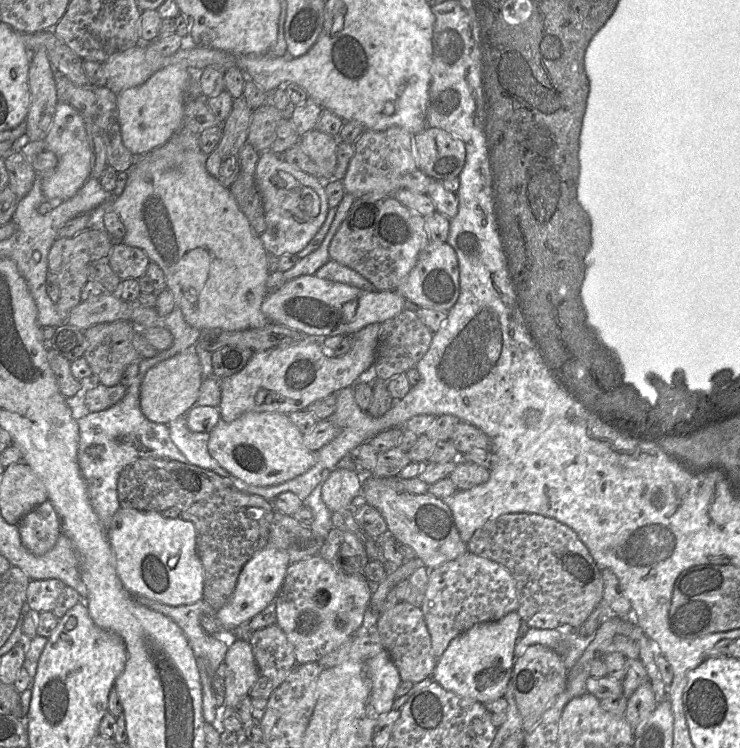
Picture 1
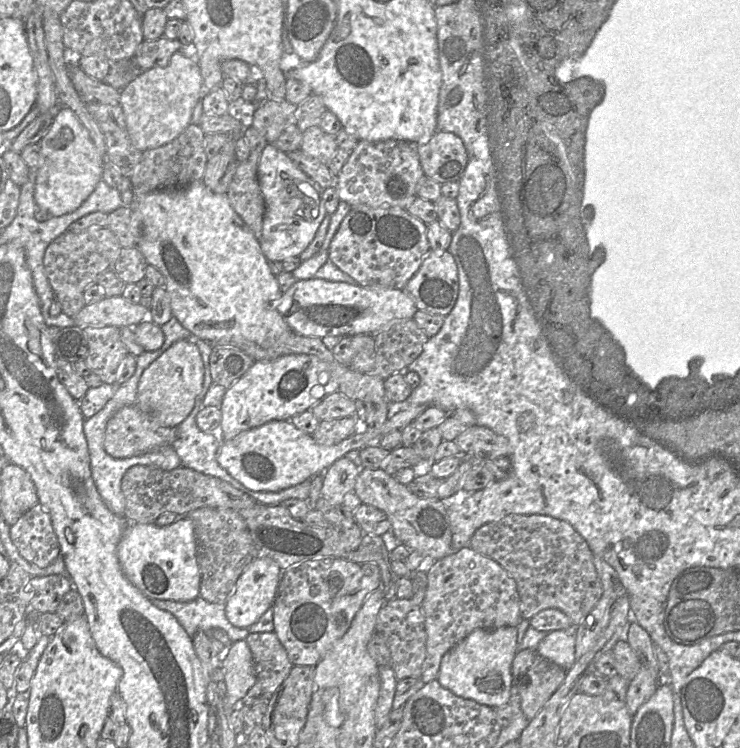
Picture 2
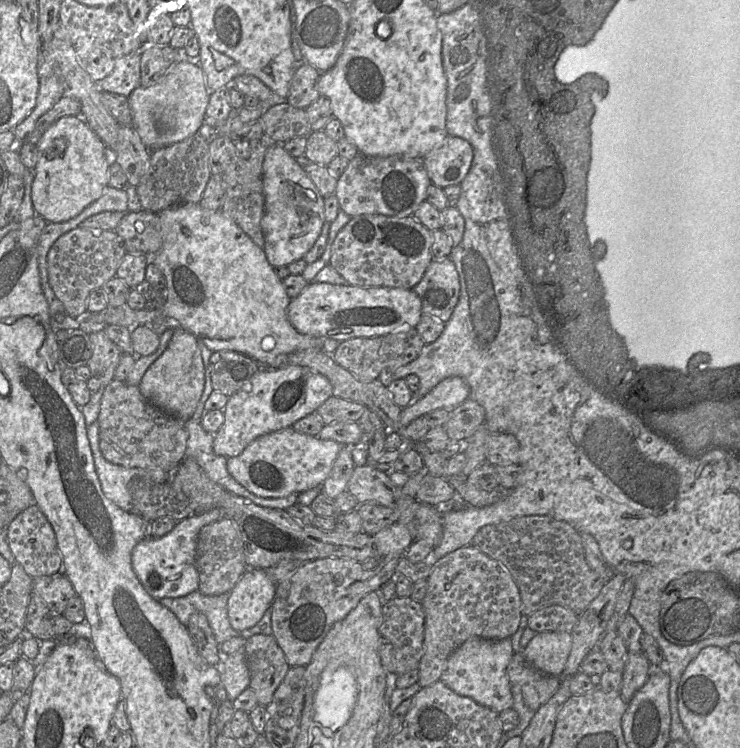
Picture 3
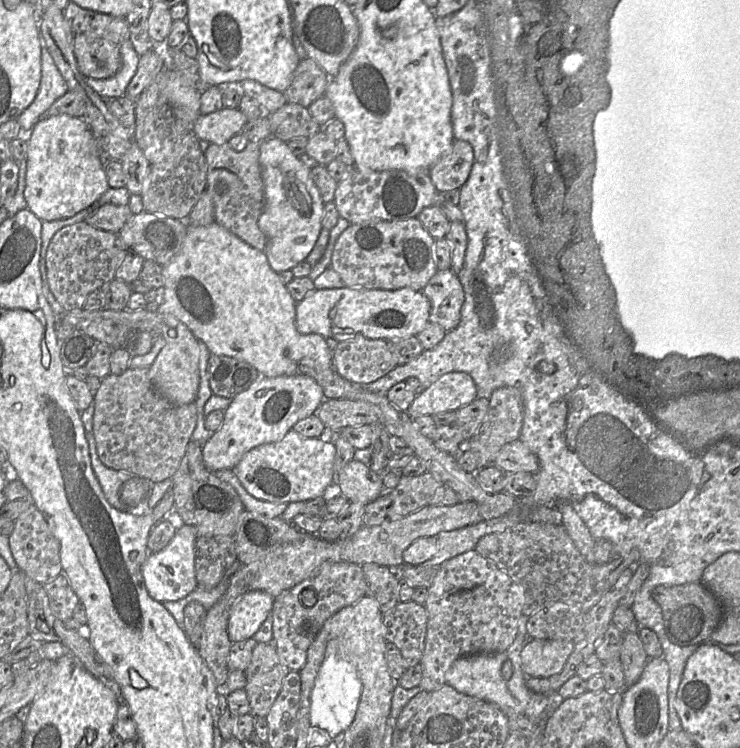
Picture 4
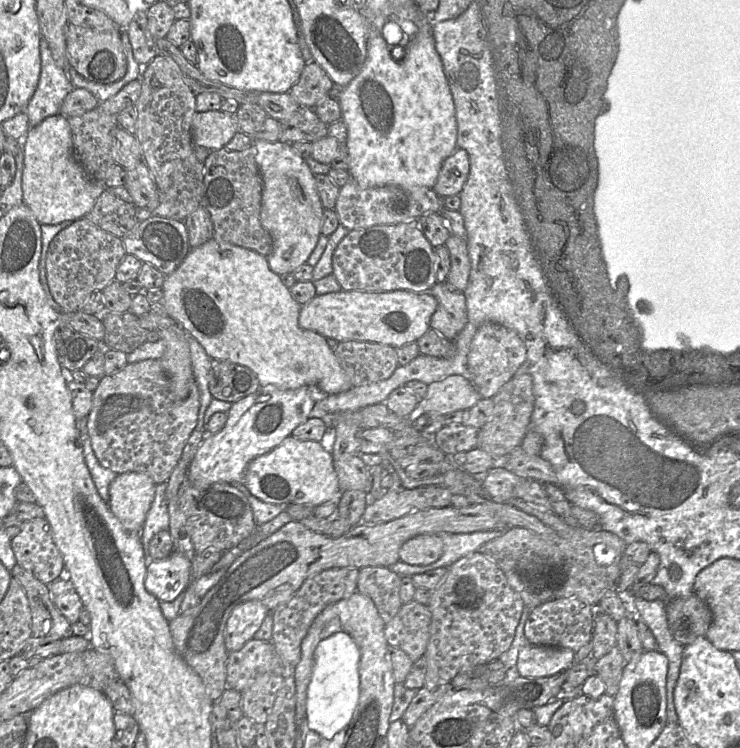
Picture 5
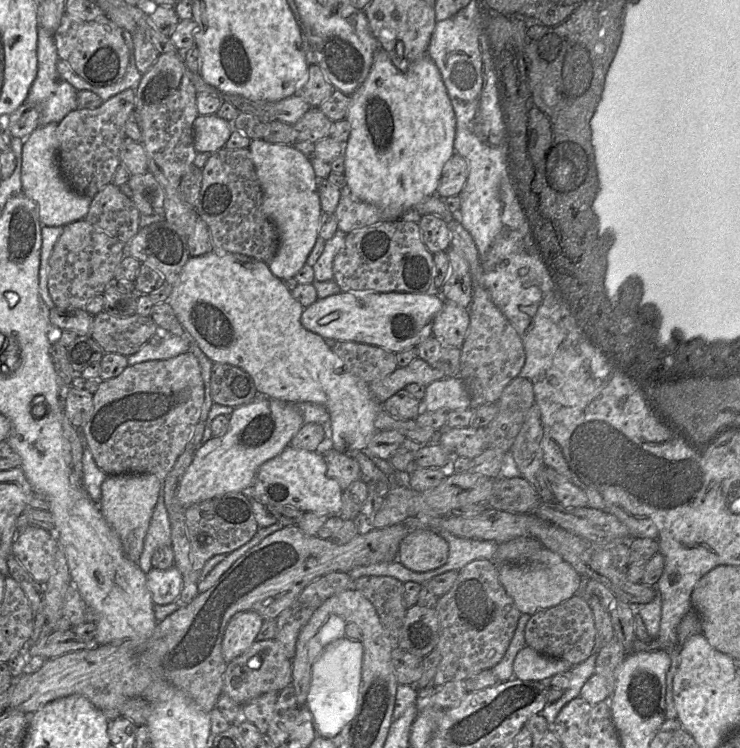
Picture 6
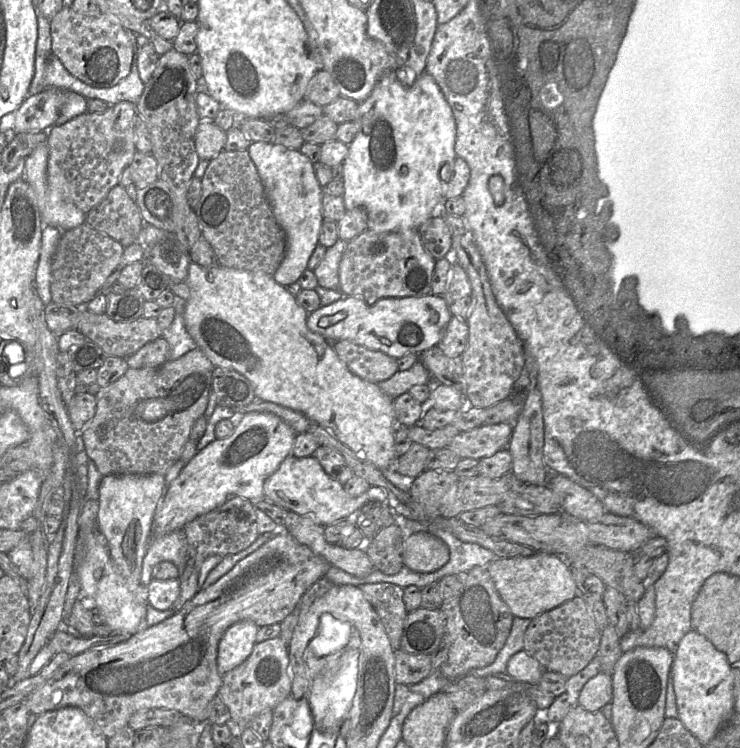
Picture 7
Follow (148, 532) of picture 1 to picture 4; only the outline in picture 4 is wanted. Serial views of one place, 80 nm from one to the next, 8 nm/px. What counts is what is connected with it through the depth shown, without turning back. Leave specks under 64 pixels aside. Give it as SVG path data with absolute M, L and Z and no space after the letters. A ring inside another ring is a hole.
M183 524L176 529L169 544L156 553L149 553L142 565L142 575L148 594L159 602L177 601L197 587L195 576L195 544L197 531L194 526Z

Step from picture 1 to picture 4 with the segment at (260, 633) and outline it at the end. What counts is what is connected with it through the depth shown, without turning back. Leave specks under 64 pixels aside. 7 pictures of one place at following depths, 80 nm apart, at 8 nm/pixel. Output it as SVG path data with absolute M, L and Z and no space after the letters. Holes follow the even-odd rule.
M272 642L257 643L245 671L244 688L253 716L267 716L289 672L288 667L280 660Z

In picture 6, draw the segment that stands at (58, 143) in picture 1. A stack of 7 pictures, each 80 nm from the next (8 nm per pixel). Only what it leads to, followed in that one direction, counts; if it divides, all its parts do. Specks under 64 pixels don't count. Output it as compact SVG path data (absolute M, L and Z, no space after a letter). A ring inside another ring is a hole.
M58 123L39 126L24 140L22 151L22 193L34 201L39 209L42 226L67 226L84 220L89 212L92 199L73 191L64 180L58 165Z

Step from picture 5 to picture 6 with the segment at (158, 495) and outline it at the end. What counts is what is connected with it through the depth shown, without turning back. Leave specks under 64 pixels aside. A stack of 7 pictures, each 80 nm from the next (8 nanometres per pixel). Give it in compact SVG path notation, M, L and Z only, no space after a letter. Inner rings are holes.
M161 486L159 497L144 539L142 554L138 561L138 564L144 573L147 574L151 570L153 553L158 547L163 545L172 545L172 540L171 524Z

